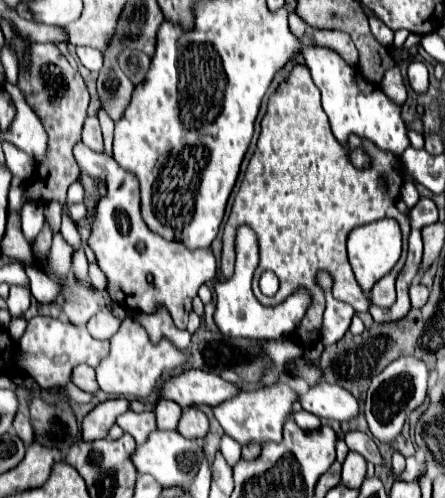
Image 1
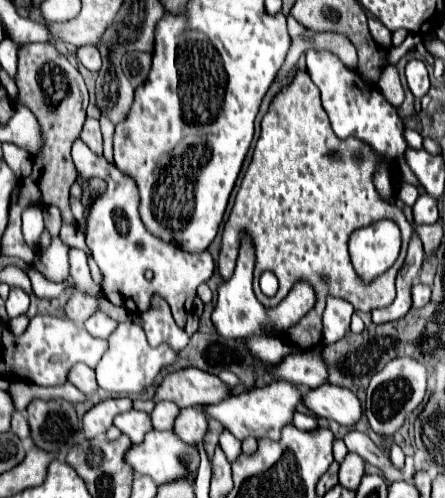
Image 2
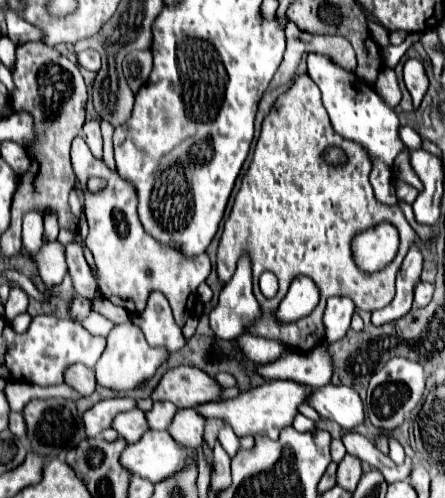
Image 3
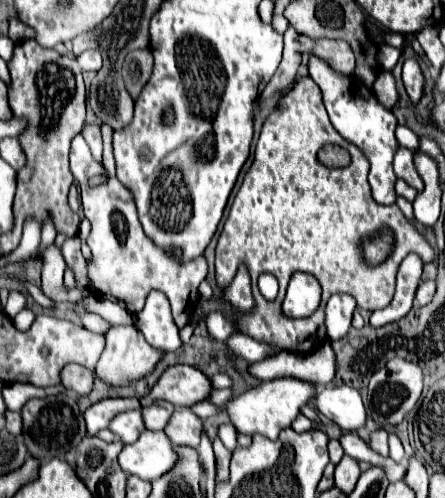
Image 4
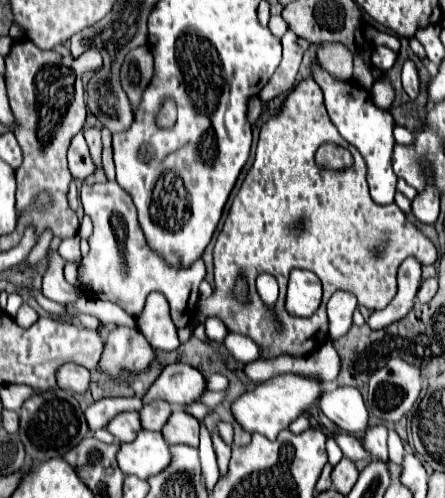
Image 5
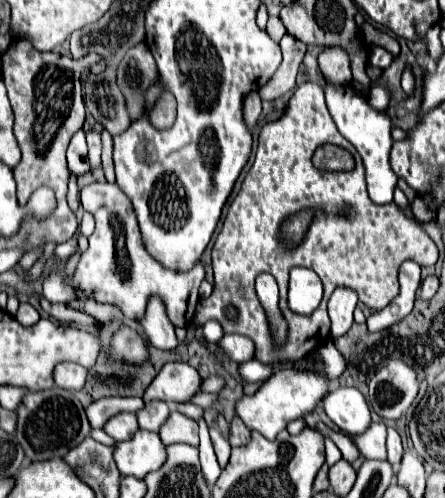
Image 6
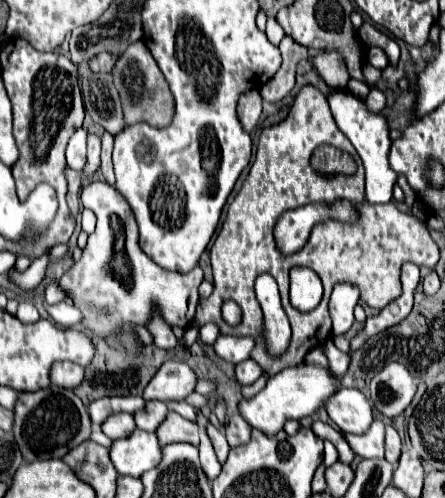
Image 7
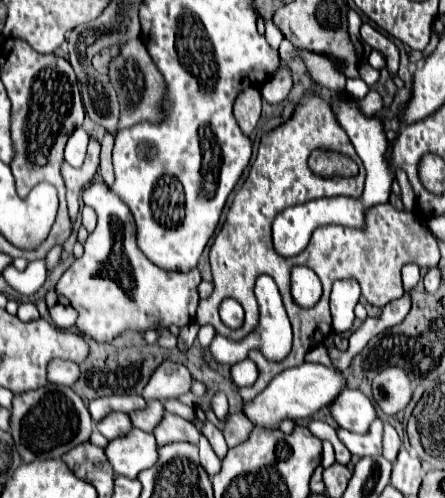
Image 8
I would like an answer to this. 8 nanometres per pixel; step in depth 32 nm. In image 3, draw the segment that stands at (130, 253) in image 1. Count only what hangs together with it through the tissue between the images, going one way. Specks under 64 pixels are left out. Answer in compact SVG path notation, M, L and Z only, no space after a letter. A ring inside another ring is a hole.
M76 136L72 142L72 170L76 174L76 180L80 182L82 194L84 194L84 214L90 224L90 232L86 238L86 246L94 254L94 280L98 284L98 290L104 298L110 302L126 308L132 314L138 314L144 310L148 294L152 290L162 292L170 306L176 324L182 328L188 320L188 314L192 312L192 306L196 302L196 288L200 282L204 282L210 274L210 260L206 254L184 258L174 248L162 246L160 242L152 240L148 236L138 220L136 212L136 192L132 190L132 184L120 180L118 174L112 174L104 168L102 160L96 160L82 140L82 136ZM90 176L100 176L106 180L106 188L98 192L90 192L86 188L86 180Z

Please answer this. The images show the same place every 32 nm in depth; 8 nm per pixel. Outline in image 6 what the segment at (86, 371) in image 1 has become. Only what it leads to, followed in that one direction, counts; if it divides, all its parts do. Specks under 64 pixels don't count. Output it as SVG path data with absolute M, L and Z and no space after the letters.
M64 362L64 364L56 364L54 368L54 384L66 390L80 390L86 382L86 368L82 368L80 364L72 364L72 362Z

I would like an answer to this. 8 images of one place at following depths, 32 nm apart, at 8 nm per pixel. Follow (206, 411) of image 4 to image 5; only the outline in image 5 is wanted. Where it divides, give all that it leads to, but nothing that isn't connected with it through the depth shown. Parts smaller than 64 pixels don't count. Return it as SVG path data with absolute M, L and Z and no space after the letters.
M192 402L188 406L182 406L182 410L188 412L188 414L192 414L196 420L204 420L204 416L210 412L210 408L204 406L204 404L200 404L200 402Z

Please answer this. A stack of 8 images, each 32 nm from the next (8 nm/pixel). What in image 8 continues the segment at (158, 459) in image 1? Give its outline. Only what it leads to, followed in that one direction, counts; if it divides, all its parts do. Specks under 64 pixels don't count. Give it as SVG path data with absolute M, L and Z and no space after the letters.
M132 428L128 436L118 436L116 440L110 440L104 448L104 454L108 462L112 462L116 474L136 478L138 472L150 468L156 462L158 446L152 434Z

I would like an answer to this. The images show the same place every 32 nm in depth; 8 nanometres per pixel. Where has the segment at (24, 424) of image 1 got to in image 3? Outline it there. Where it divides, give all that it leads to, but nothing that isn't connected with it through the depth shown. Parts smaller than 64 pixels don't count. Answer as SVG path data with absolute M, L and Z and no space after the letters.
M10 412L10 416L8 416L8 430L10 430L14 436L20 436L20 438L26 436L24 418L22 418L20 412Z

